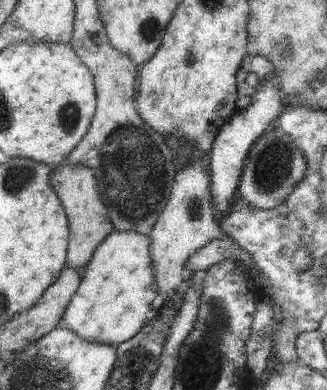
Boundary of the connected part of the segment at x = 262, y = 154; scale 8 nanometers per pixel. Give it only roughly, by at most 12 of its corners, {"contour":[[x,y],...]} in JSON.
{"contour":[[286,132],[252,145],[238,196],[271,209],[306,176],[307,160]]}

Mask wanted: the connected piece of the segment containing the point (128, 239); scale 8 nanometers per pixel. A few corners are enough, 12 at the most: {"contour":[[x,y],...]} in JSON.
{"contour":[[115,230],[62,324],[115,347],[157,295],[148,234]]}

